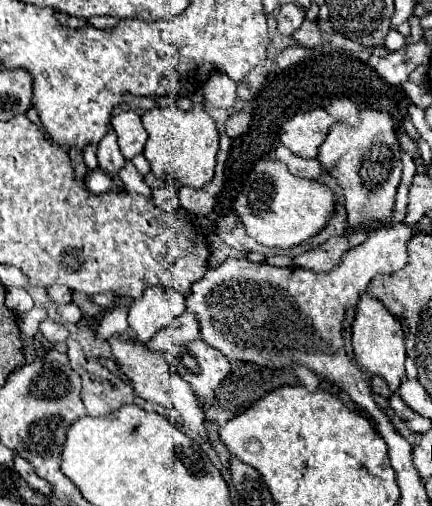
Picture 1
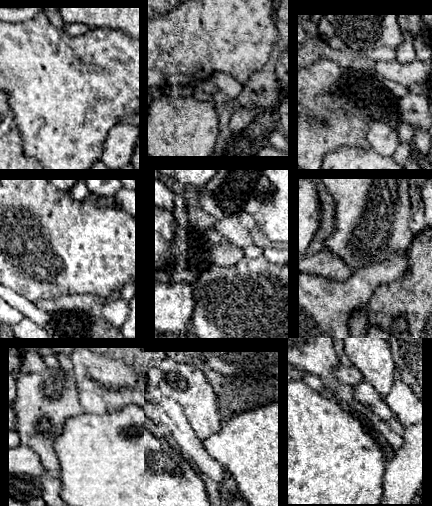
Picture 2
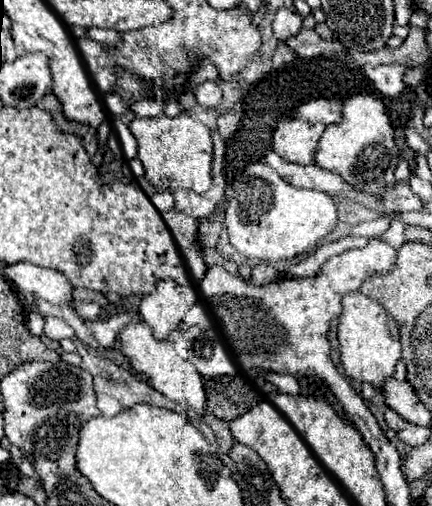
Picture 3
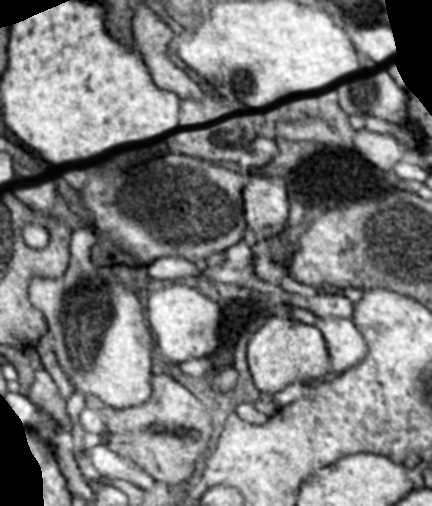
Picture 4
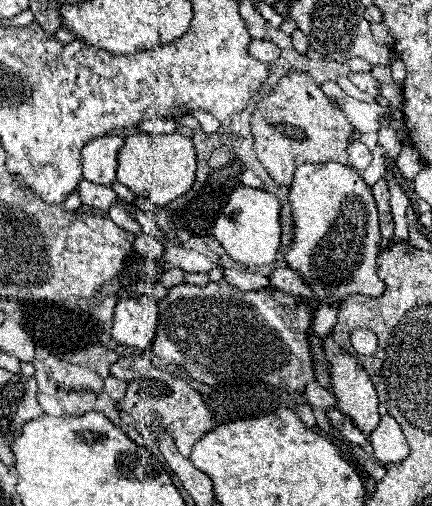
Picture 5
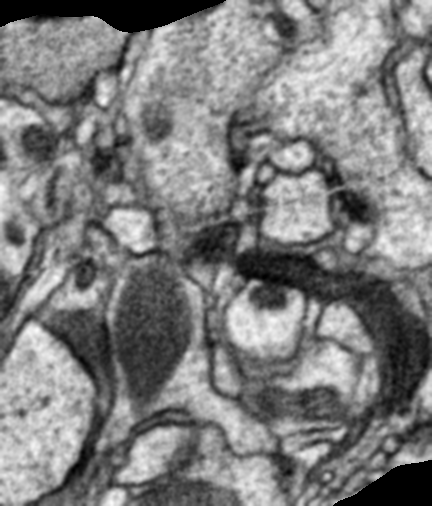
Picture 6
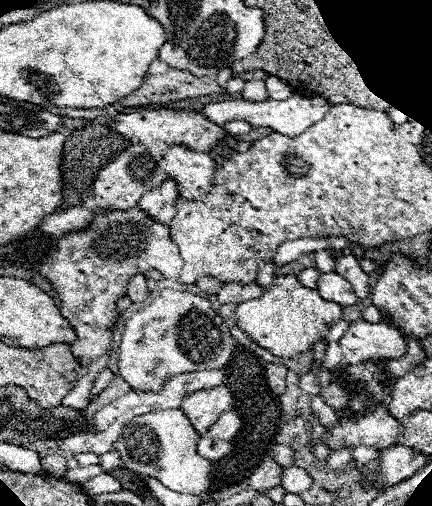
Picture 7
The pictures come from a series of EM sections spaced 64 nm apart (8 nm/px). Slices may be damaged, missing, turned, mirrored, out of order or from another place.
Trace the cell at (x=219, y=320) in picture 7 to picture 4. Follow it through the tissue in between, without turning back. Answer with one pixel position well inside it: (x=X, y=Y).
(x=186, y=323)

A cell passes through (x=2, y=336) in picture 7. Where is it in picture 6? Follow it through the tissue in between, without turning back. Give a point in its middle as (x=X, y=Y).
(x=153, y=455)

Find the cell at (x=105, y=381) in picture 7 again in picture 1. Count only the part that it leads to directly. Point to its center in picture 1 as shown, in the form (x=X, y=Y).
(x=276, y=318)

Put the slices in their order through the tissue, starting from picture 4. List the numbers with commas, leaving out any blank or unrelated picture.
4, 5, 2, 6, 1, 3, 7

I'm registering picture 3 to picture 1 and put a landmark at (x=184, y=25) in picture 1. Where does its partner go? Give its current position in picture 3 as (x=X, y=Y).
(x=169, y=35)

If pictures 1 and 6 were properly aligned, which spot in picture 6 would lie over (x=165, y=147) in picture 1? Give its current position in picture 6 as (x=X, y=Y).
(x=291, y=195)

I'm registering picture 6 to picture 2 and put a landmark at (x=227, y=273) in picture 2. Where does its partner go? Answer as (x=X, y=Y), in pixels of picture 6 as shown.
(x=182, y=278)

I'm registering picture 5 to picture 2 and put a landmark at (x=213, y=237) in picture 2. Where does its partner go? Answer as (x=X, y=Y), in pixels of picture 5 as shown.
(x=181, y=260)

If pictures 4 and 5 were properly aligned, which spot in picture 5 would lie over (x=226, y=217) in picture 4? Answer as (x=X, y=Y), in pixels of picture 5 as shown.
(x=176, y=313)

